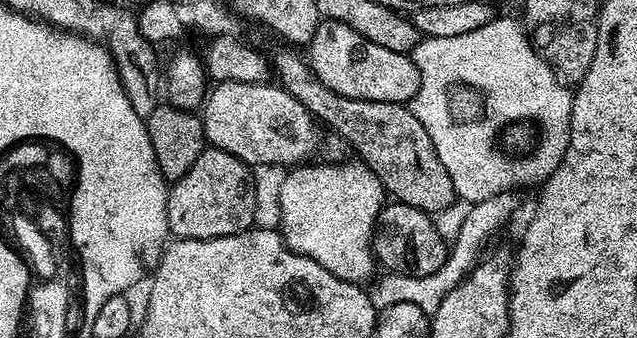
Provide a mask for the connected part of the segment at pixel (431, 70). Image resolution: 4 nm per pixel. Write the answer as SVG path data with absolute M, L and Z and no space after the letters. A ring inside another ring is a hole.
M496 18L481 26L481 30L472 30L470 34L460 34L457 38L428 36L420 39L417 47L409 53L419 71L419 89L415 99L410 101L410 110L417 122L425 126L425 134L429 134L437 158L441 158L441 166L445 166L449 178L453 178L456 197L460 201L467 200L468 205L512 189L522 189L522 184L546 181L565 158L569 146L572 89L536 52L524 25L515 20ZM529 120L539 120L539 128L543 131L539 136L539 156L511 161L495 145L495 139L499 131Z

